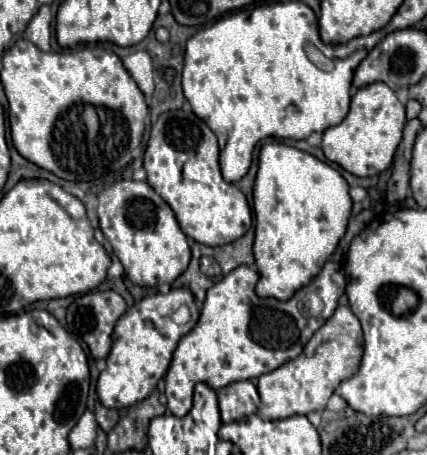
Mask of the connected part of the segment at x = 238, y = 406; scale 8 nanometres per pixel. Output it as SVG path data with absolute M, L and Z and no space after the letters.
M250 380L228 384L220 390L216 390L216 394L218 394L222 422L242 420L244 416L254 414L258 408L258 402L260 402L258 390Z

